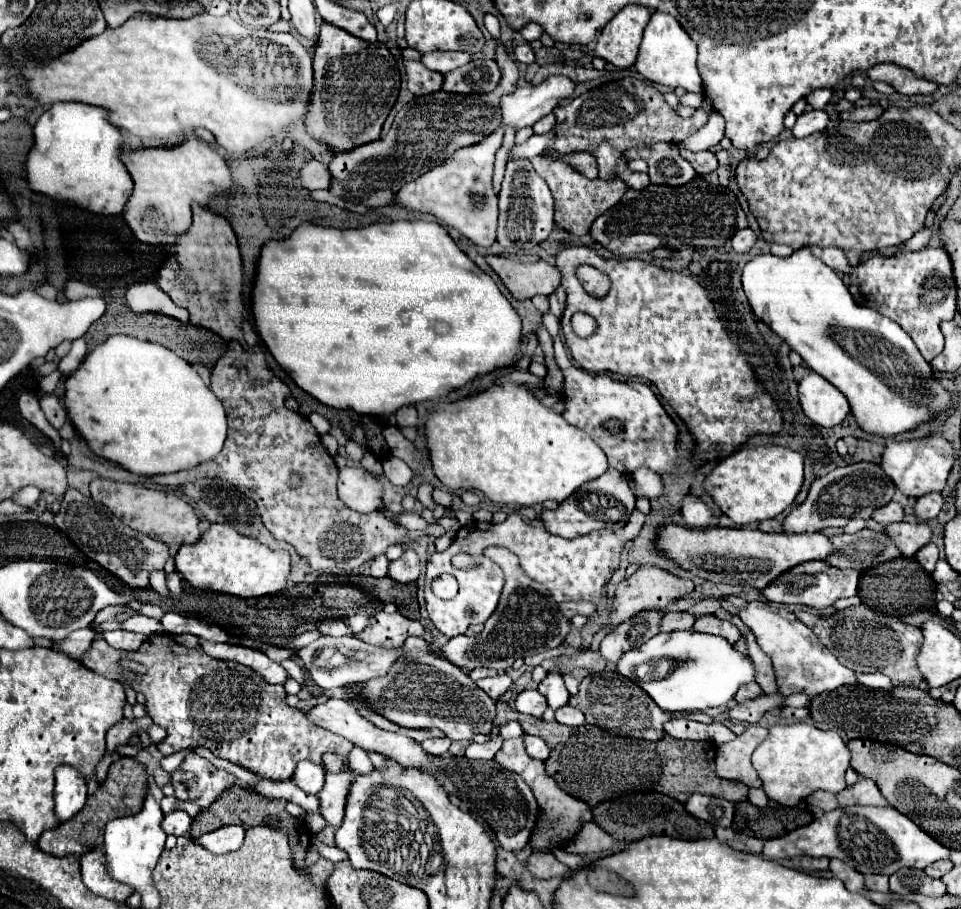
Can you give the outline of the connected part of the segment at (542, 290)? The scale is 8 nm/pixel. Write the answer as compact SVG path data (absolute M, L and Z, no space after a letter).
M486 257L488 265L502 279L514 299L524 301L534 295L550 295L560 285L558 267L536 261L536 263L520 263L514 257Z

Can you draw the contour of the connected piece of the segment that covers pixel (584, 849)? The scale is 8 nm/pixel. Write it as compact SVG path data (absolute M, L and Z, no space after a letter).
M586 821L580 831L570 839L570 843L566 845L566 849L570 853L606 853L610 851L614 845L612 835L608 835L606 831L602 831L594 821Z

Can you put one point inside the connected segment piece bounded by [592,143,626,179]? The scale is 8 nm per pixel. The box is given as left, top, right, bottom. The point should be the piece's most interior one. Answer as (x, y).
(607, 158)

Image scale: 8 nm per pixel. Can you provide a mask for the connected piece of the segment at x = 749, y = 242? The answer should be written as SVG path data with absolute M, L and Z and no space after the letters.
M742 229L732 237L732 247L736 253L746 253L756 241L756 235L752 229Z

